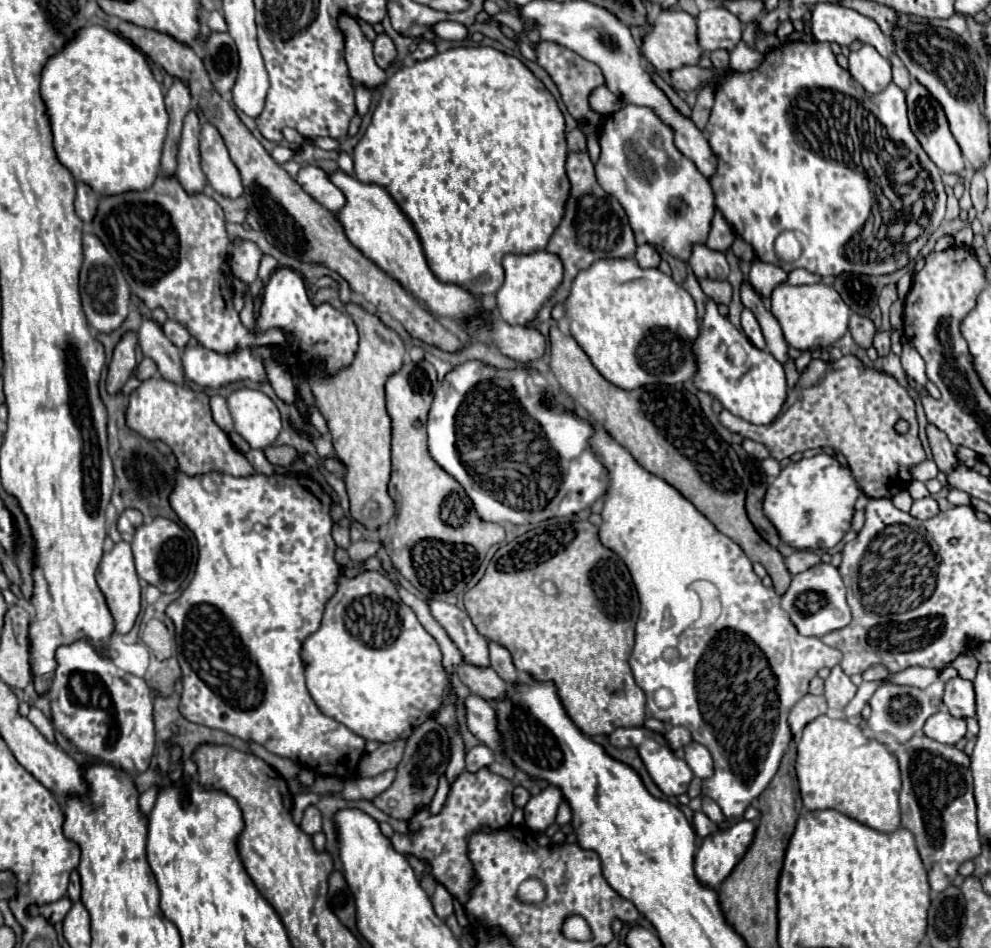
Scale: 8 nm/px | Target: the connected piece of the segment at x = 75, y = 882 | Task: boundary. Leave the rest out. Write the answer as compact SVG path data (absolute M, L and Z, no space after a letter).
M73 871L71 873L71 883L69 883L69 891L67 891L69 899L75 903L81 899L81 881L79 881L79 873Z

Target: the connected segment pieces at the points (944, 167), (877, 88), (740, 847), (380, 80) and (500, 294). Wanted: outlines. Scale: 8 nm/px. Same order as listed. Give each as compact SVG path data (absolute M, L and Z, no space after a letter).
M911 79L911 87L907 91L907 107L909 107L909 123L911 123L911 131L915 133L915 137L919 139L921 147L925 149L925 153L933 159L933 163L943 171L943 173L961 173L965 169L965 161L961 155L961 149L949 129L949 121L943 113L943 107L939 105L939 101L935 101L935 97L931 97L931 93L927 93L927 89L923 89L923 85L919 85L919 81Z
M863 45L849 55L849 73L869 93L881 93L891 83L891 63L873 45Z
M741 819L725 831L717 831L703 839L699 853L695 855L695 875L701 885L717 889L743 859L743 853L755 839L755 823Z
M341 15L339 27L345 33L345 61L349 67L349 75L355 85L363 85L365 89L377 89L385 83L387 73L375 65L373 59L373 43L365 39L357 21L347 15Z
M535 251L527 255L507 255L503 259L505 283L497 291L497 309L503 321L511 325L529 325L535 321L541 307L555 295L559 285L563 283L563 261L555 253Z

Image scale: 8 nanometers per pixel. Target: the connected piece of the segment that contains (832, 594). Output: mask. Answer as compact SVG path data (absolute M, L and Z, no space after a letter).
M819 563L793 577L791 587L781 597L781 607L787 611L791 623L801 635L823 637L831 631L843 629L851 621L851 611L845 601L845 583L839 575L839 569L831 563Z

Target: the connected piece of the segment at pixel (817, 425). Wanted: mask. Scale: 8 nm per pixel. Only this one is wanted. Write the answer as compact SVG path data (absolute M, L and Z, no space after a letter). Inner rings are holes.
M843 355L837 361L811 359L811 363L799 375L799 381L795 383L795 387L789 389L789 395L787 395L787 401L783 407L785 407L785 411L769 425L747 423L745 419L735 417L725 409L721 411L719 419L729 431L739 433L747 439L753 439L757 443L763 443L769 449L769 455L777 461L791 457L793 453L803 453L803 451L815 449L815 447L829 447L833 451L839 451L841 455L845 455L859 489L867 497L875 497L875 499L891 499L895 495L891 491L895 487L901 487L903 483L907 483L907 487L909 487L909 483L913 481L913 475L911 475L913 467L927 459L923 445L919 441L919 435L917 435L915 401L911 399L909 391L893 375L863 365L861 359L857 359L855 355ZM897 419L909 421L911 429L907 435L897 435L893 431L893 425Z

